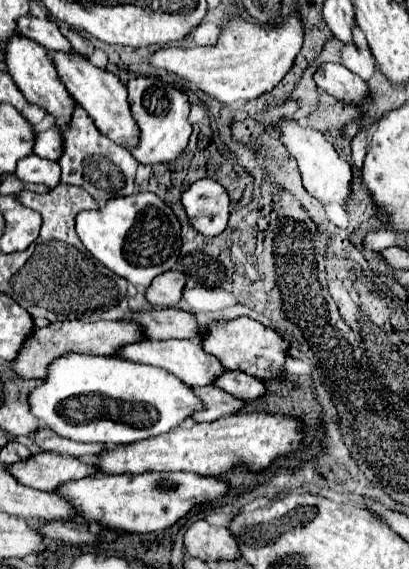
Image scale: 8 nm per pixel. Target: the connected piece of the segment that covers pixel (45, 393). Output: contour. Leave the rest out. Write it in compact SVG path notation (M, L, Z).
M80 353L62 355L54 359L46 367L46 377L42 379L42 385L38 385L36 389L32 389L32 393L28 393L28 405L32 415L40 421L40 425L56 431L56 435L80 443L102 443L102 445L122 445L156 437L160 433L174 429L184 421L184 417L192 415L192 411L202 407L200 399L192 393L192 389L164 369L132 363L120 357L80 355Z

